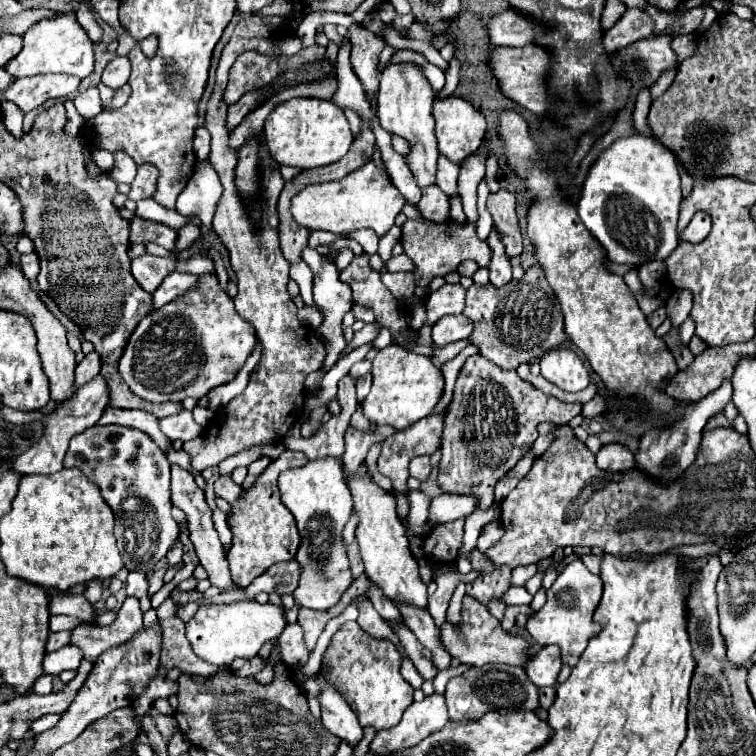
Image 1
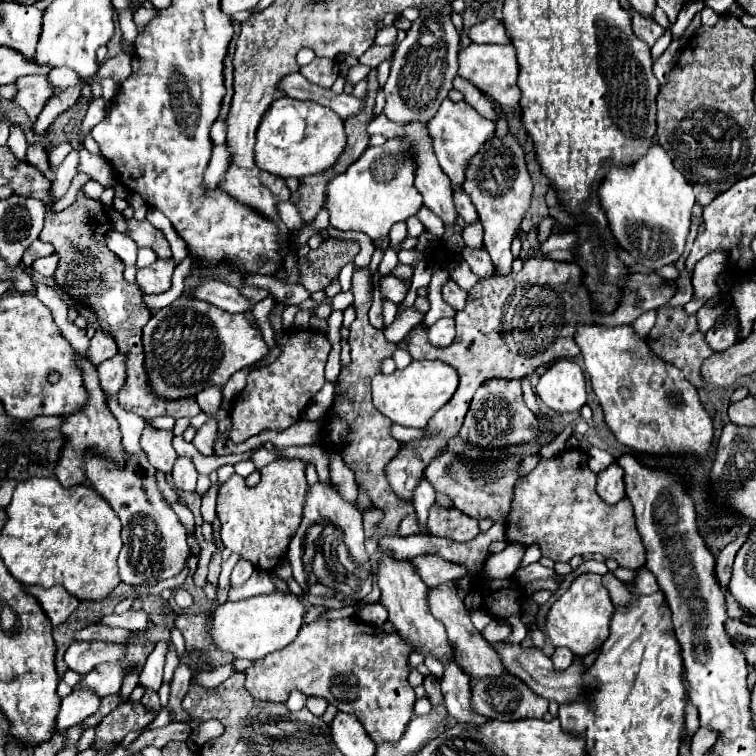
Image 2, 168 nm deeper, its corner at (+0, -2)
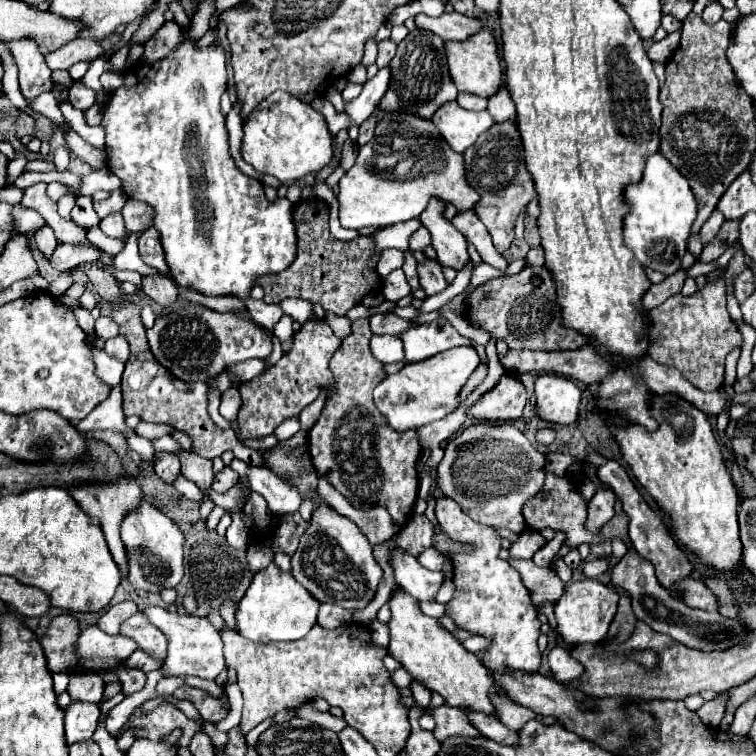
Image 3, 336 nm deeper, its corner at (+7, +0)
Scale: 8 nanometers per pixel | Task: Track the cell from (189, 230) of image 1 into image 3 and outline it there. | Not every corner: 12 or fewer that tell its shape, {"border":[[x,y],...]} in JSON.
{"border":[[143,276],[141,290],[161,306],[177,300],[167,276]]}

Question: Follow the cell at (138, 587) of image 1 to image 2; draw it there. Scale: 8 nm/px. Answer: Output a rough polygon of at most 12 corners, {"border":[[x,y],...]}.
{"border":[[167,646],[148,656],[144,670],[138,678],[140,684],[160,688],[164,676]]}

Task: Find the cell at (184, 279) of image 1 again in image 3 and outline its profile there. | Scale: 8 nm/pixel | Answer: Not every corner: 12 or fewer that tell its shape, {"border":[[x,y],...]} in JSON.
{"border":[[245,298],[245,308],[253,322],[265,328],[283,316],[277,304]]}

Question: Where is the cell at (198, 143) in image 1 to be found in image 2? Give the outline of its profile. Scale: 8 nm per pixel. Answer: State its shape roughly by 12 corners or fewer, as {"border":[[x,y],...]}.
{"border":[[220,116],[212,126],[212,142],[226,142],[226,120]]}

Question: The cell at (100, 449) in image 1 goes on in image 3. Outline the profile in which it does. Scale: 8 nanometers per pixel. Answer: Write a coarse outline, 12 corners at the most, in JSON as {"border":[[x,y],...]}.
{"border":[[141,500],[121,522],[127,582],[161,592],[183,578],[183,534]]}

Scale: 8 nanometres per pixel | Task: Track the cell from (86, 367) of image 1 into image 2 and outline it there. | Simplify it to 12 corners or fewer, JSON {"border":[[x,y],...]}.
{"border":[[98,328],[90,346],[90,362],[98,366],[118,348],[108,332]]}

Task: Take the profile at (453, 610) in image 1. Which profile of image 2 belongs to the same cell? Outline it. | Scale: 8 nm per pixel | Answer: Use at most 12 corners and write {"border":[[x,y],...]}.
{"border":[[455,581],[429,589],[431,614],[472,678],[504,676],[500,656],[472,626]]}

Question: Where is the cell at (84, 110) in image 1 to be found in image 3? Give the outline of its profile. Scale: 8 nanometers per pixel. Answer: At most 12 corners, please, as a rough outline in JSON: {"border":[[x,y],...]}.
{"border":[[106,71],[100,82],[111,92],[124,84],[123,72]]}

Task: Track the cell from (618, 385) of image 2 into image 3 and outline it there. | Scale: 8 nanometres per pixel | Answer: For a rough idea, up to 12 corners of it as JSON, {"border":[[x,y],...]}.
{"border":[[655,396],[655,432],[615,424],[679,540],[741,560],[739,498],[705,412]]}

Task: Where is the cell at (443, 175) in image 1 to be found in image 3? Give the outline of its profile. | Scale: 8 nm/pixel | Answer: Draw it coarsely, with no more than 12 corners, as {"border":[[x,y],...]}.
{"border":[[473,210],[455,214],[457,230],[475,246],[483,262],[507,270],[489,232]]}

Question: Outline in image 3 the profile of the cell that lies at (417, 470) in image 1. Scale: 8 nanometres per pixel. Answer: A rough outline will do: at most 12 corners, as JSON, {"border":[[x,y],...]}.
{"border":[[513,426],[449,440],[437,488],[479,524],[523,532],[545,456]]}

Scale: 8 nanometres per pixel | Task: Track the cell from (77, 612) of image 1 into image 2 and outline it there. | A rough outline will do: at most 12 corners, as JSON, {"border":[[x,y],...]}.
{"border":[[24,586],[42,606],[52,626],[78,608],[62,586]]}

